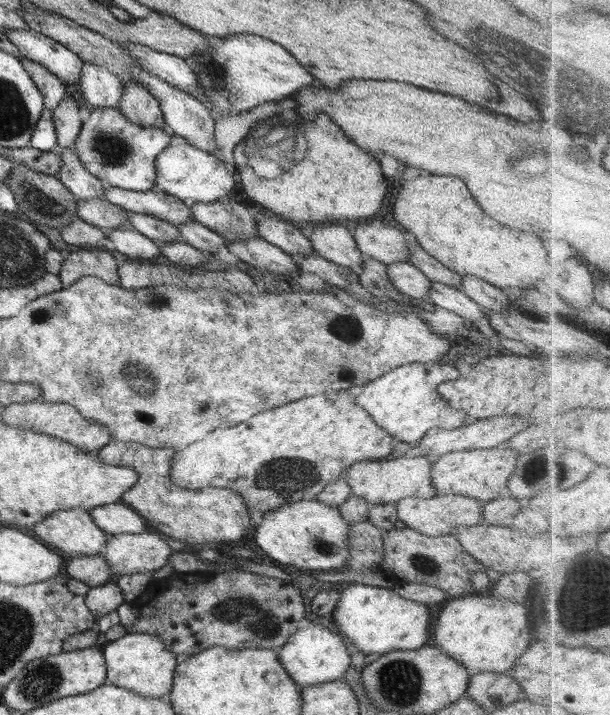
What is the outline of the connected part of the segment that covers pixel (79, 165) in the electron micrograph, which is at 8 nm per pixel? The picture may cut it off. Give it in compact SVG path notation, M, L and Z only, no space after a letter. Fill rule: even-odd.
M74 147L61 148L58 154L62 165L57 178L77 201L103 198L106 184L86 170Z

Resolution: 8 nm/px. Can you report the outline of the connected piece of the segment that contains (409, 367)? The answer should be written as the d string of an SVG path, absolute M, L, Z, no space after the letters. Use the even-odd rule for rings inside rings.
M410 363L393 368L364 385L364 392L355 399L378 426L382 427L396 441L416 444L426 436L430 428L452 430L468 423L466 411L454 409L436 391L439 384L460 378L456 367L448 363Z

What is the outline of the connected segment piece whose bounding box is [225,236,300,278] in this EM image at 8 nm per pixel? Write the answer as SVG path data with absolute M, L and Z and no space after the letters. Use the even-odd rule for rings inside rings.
M260 236L226 241L225 247L230 253L257 270L267 270L270 273L281 274L281 276L290 275L292 278L300 274L298 264L289 254Z

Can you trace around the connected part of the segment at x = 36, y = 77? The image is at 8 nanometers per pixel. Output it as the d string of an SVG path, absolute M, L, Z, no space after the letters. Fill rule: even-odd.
M22 55L20 62L32 77L34 84L39 88L39 91L44 96L44 106L50 111L62 102L62 99L69 93L66 91L66 84L62 82L56 73L52 73L50 69L46 69L44 65L30 60Z

